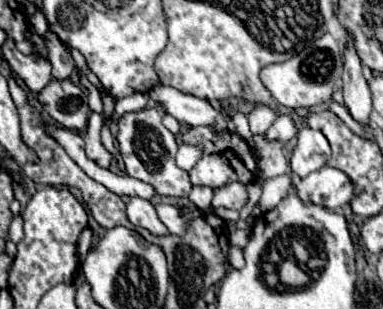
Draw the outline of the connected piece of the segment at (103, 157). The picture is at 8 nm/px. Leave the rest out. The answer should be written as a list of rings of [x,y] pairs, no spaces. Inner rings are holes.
[[[94,113],[92,115],[92,133],[86,131],[86,137],[84,137],[86,147],[84,149],[92,161],[96,161],[100,167],[108,167],[112,161],[112,155],[106,151],[106,147],[100,141],[100,129],[102,129],[102,119],[100,119],[100,115]]]

